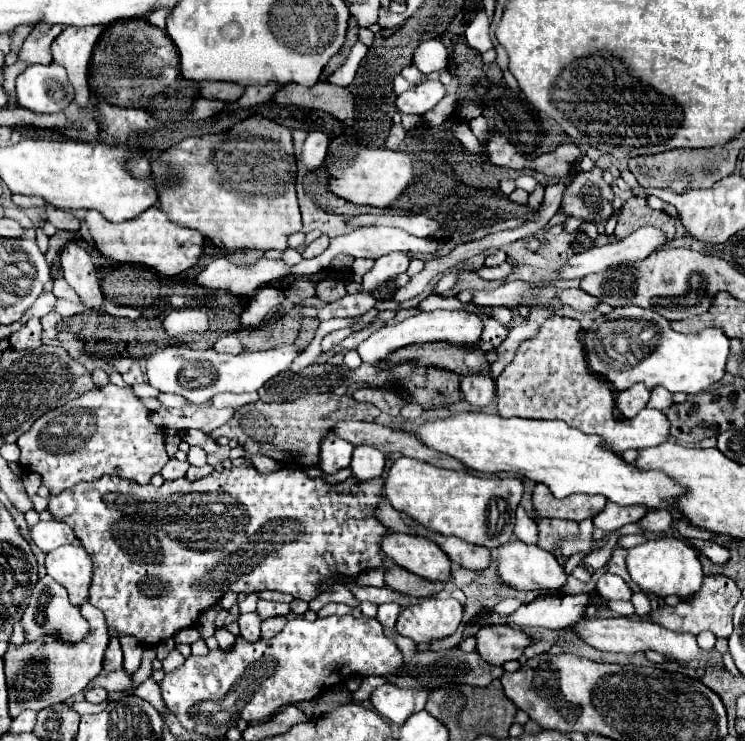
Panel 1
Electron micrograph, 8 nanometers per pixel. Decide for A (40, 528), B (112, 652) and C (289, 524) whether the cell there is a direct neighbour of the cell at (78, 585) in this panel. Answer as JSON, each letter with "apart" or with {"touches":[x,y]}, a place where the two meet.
{"A":{"touches":[61,545]},"B":"apart","C":{"touches":[92,566]}}

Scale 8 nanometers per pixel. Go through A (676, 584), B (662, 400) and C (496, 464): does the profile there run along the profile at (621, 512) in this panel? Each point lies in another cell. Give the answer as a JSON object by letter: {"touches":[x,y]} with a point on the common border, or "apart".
{"A":"apart","B":"apart","C":{"touches":[629,505]}}

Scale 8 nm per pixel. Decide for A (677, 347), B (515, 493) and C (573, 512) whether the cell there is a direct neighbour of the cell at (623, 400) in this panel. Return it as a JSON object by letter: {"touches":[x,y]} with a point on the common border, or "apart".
{"A":{"touches":[634,384]},"B":"apart","C":"apart"}

